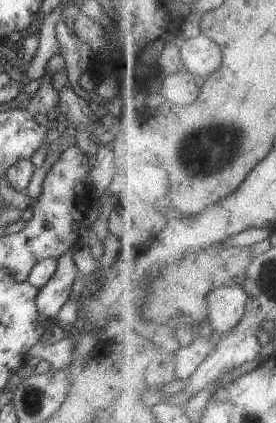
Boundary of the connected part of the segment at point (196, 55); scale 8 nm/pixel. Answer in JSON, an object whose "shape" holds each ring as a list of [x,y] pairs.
{"shape":[[[206,33],[183,41],[182,55],[188,71],[204,79],[218,73],[225,62],[222,46]]]}

